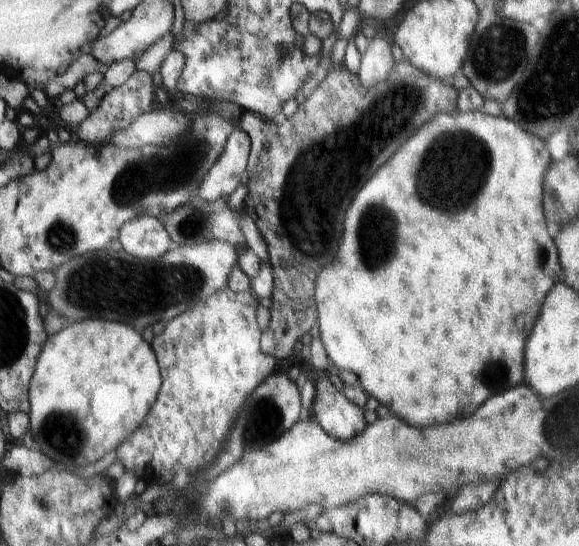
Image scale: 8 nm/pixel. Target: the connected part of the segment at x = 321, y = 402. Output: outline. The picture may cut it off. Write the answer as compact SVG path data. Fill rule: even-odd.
M319 378L314 403L317 423L336 440L353 440L368 426L363 417L364 409L350 402L337 391L328 378Z

